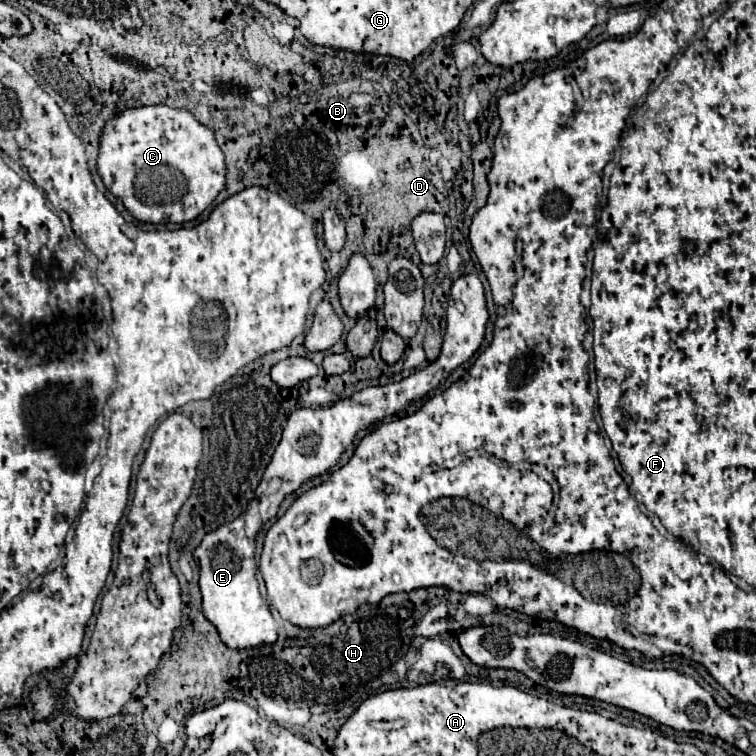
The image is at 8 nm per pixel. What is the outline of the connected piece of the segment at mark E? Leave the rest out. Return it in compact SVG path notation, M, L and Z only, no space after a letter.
M244 516L206 534L194 552L200 562L200 592L204 598L204 614L216 626L222 642L234 650L274 644L278 638L270 608L258 592L254 552L256 542L246 536Z

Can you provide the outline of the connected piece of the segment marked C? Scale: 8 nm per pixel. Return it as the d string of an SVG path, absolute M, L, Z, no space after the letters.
M162 104L124 110L106 122L100 136L98 174L104 186L122 200L136 220L148 224L184 224L198 218L216 200L226 182L226 164L210 128L196 122L188 110L174 110Z

